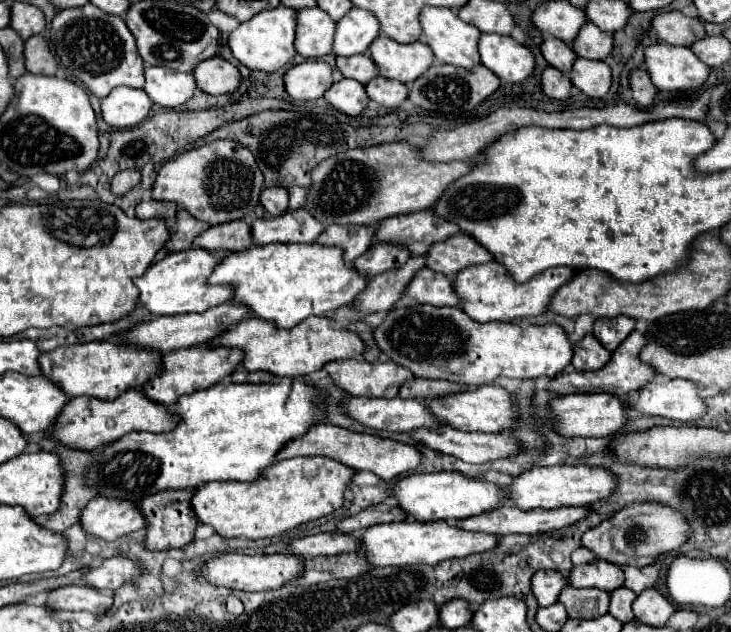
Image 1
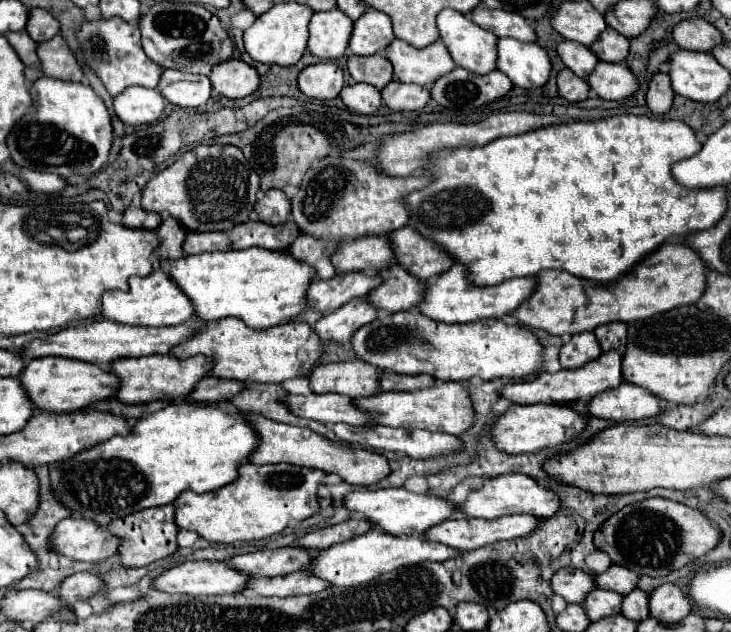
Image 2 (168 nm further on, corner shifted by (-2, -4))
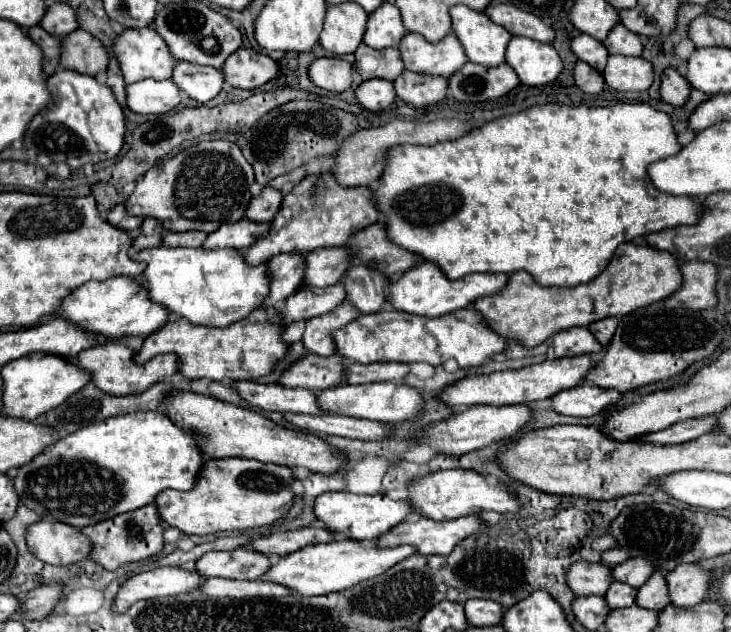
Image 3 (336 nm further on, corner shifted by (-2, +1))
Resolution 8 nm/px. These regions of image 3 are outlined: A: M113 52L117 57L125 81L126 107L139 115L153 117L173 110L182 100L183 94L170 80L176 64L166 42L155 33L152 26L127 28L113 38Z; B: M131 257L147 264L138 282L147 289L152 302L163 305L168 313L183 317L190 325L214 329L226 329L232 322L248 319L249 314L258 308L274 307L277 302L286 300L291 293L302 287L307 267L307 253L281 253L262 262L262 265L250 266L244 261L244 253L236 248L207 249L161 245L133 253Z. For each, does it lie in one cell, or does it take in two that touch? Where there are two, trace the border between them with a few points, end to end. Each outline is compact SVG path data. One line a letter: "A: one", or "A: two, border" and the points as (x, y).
A: two, border (169, 79), (145, 78), (126, 85)
B: two, border (268, 261), (267, 274), (270, 278), (270, 286), (269, 292), (264, 299), (264, 306)

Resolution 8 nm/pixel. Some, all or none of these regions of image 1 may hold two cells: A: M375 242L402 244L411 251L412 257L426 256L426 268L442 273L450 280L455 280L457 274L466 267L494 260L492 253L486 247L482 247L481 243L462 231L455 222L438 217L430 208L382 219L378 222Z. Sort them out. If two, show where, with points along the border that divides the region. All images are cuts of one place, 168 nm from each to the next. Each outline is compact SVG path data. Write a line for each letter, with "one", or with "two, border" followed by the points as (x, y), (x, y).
A: two, border (464, 232), (453, 234), (444, 240), (436, 242), (428, 249), (425, 253), (426, 255)

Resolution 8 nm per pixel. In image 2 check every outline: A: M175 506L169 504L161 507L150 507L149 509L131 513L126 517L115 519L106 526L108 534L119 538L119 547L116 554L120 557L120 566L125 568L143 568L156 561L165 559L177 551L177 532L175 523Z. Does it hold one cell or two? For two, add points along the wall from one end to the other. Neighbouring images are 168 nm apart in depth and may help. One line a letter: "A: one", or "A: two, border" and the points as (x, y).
A: one

